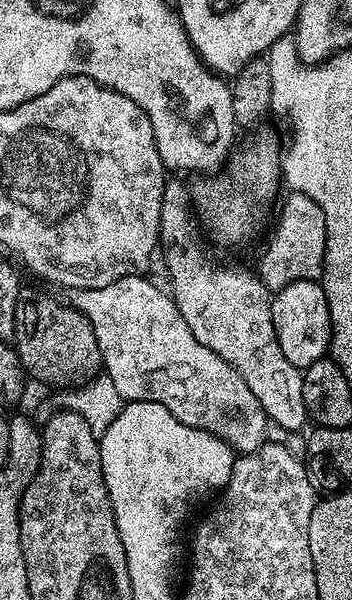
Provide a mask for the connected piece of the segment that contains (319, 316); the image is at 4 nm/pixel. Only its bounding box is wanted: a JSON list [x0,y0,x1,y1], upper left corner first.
[271,280,333,370]

